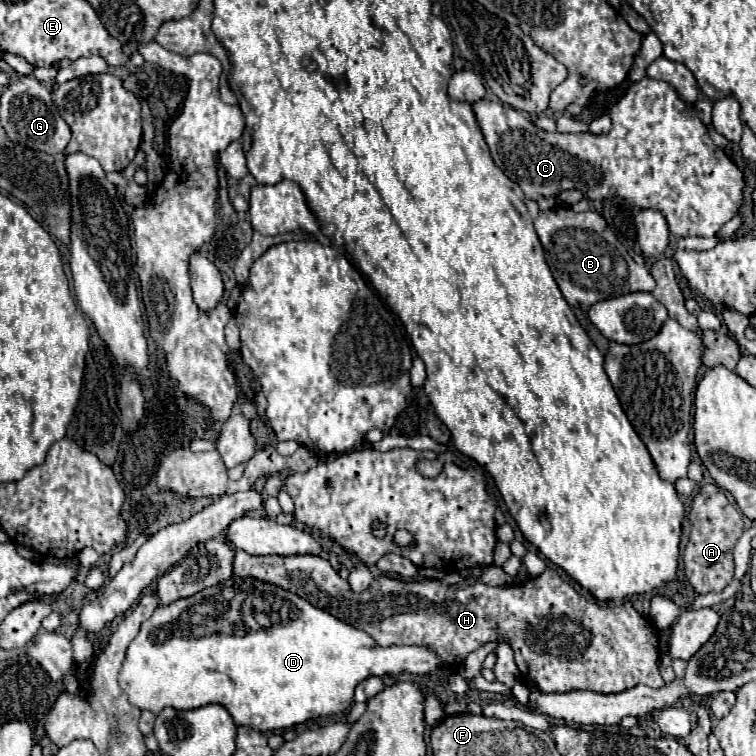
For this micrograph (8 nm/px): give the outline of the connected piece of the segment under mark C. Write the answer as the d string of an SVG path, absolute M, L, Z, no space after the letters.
M643 77L633 83L625 97L613 107L613 127L607 135L547 133L519 111L499 101L475 101L473 111L495 165L501 167L511 181L519 183L527 199L537 201L539 197L559 195L565 189L579 189L587 199L595 199L595 189L603 189L603 193L609 195L611 181L615 179L615 193L641 209L661 211L673 237L715 237L743 203L743 173L711 141L695 107L685 103L665 81Z

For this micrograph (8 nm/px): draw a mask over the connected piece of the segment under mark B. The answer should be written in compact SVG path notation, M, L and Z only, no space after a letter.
M553 207L539 213L535 231L545 249L551 273L571 307L587 311L593 303L635 291L653 291L655 279L645 265L633 261L605 219L595 211L575 213L569 207Z

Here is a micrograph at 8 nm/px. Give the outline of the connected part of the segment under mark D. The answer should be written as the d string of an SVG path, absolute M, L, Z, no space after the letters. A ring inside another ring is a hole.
M225 585L203 589L195 597L179 599L169 607L159 605L151 619L141 625L141 631L127 647L125 661L119 671L119 687L127 693L131 705L157 713L163 707L187 711L209 703L219 703L231 713L237 725L247 725L257 731L273 731L287 729L315 717L347 711L353 703L355 687L369 677L397 677L401 673L419 677L431 673L449 675L449 671L437 663L433 651L425 651L425 647L379 647L369 633L355 629L353 625L329 615L327 611L277 585L265 585L265 597L273 595L293 603L299 611L297 617L289 619L287 613L273 613L269 611L265 599L259 603L253 595L249 595L247 599L253 601L253 615L261 625L261 631L237 633L237 625L229 623L227 619L227 597L223 597L225 613L217 611L219 595L223 595L221 587L225 589ZM255 719L261 719L261 723L255 725Z

